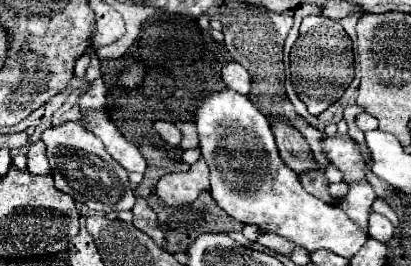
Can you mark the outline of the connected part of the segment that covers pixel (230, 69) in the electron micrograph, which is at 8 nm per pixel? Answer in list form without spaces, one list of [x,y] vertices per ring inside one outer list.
[[[228,62],[222,68],[222,80],[228,88],[240,92],[240,94],[248,94],[250,90],[250,74],[244,70],[244,66],[240,66],[238,62]]]

